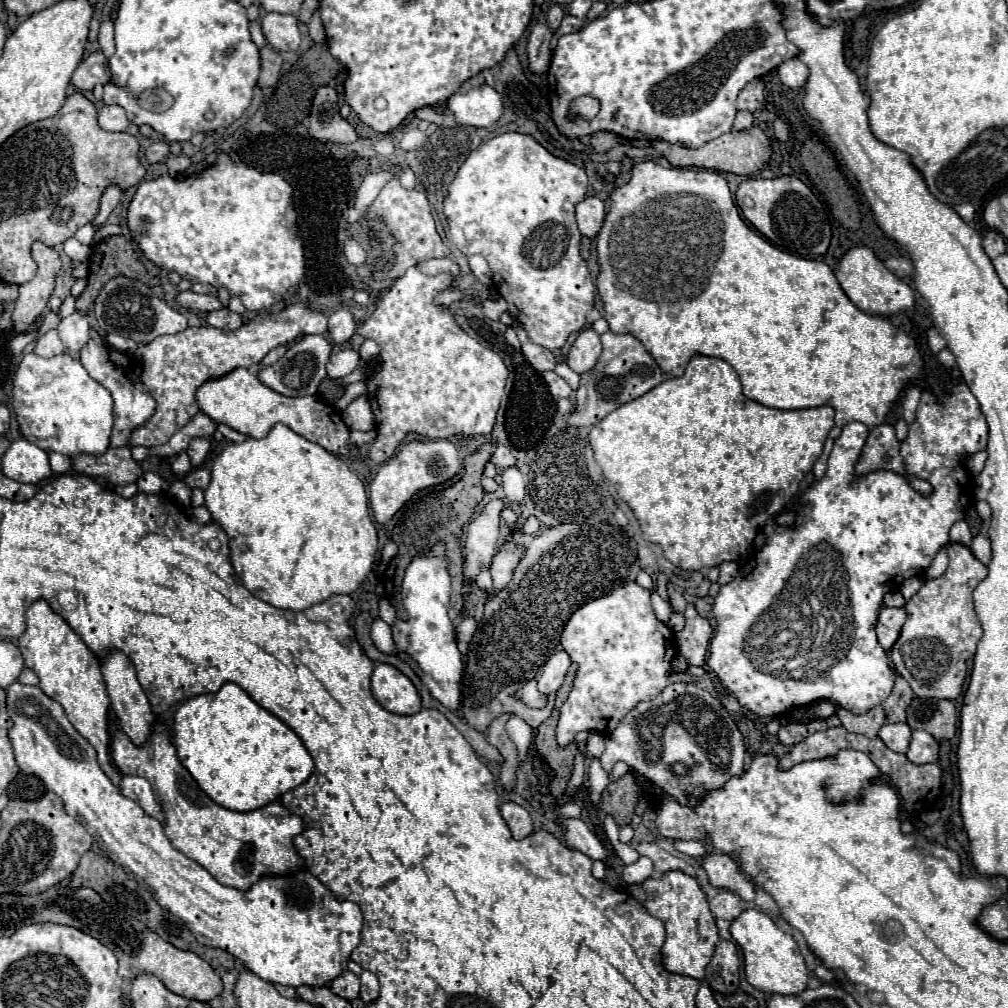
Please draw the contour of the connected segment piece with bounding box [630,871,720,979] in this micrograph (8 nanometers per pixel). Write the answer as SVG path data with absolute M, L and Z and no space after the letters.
M670 871L664 879L646 879L642 885L632 885L630 893L666 927L666 941L662 945L662 963L670 973L702 979L710 963L716 943L720 941L714 917L708 909L708 899L696 879L682 871Z

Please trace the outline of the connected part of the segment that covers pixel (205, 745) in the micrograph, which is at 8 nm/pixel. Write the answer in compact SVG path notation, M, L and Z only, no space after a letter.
M226 683L218 693L196 695L188 699L174 715L174 745L180 763L190 771L200 789L218 805L232 811L254 811L282 793L304 783L314 771L314 761L300 737L276 715L252 701L252 697L236 683Z

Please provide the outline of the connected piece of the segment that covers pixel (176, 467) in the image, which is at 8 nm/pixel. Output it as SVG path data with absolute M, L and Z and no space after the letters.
M180 453L172 463L172 471L176 475L186 475L186 473L190 473L190 469L192 469L192 465L190 465L190 459L186 453Z

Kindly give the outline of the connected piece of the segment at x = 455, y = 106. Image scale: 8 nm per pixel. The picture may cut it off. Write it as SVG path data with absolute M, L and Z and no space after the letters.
M490 85L474 87L468 93L456 91L446 105L458 125L488 129L502 117L502 99Z

